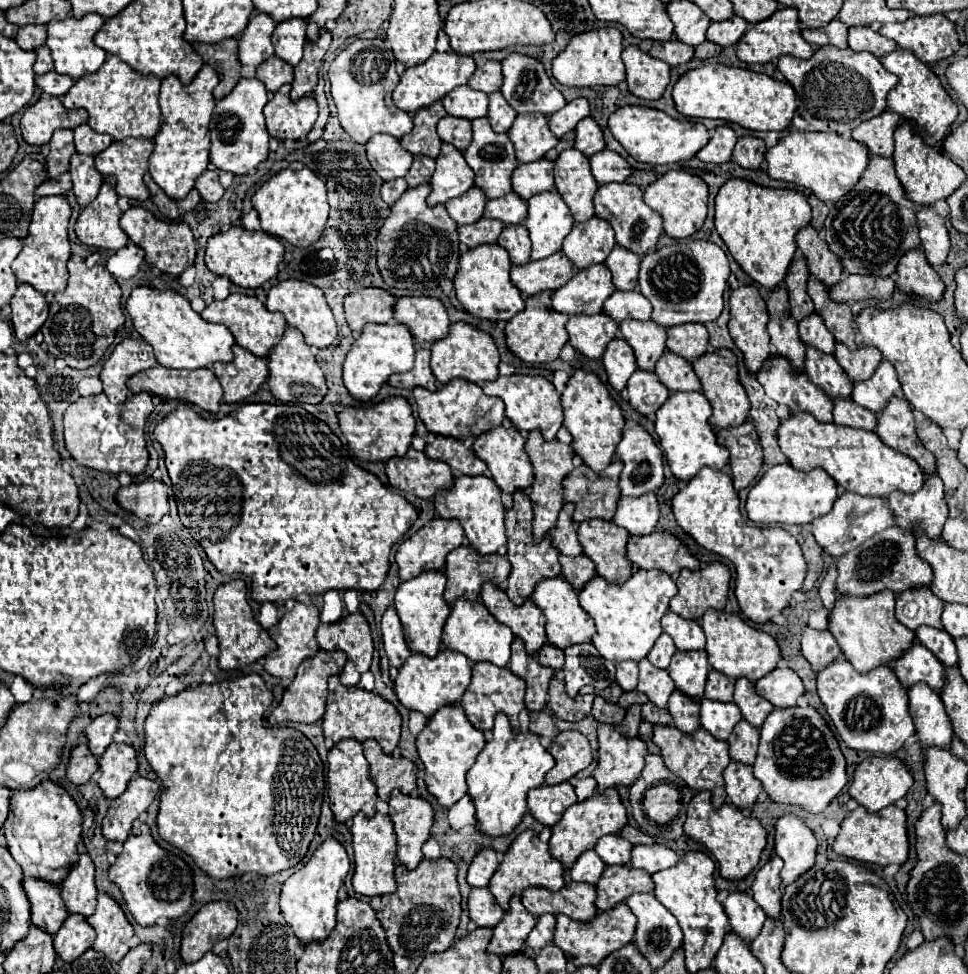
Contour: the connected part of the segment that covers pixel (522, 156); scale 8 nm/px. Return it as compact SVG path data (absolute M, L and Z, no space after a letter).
M519 114L509 130L519 162L533 162L557 146L557 136L549 130L545 114Z

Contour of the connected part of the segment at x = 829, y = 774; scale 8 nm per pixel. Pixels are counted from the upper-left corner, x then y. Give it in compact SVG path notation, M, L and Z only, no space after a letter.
M793 706L787 710L773 710L761 726L761 744L757 752L757 760L753 764L755 778L761 780L765 792L771 800L783 804L797 804L809 812L823 812L827 804L841 792L847 784L845 774L845 756L839 748L839 742L825 718L813 706Z

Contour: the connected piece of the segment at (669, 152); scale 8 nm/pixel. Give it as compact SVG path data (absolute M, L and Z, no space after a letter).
M621 106L609 116L609 130L635 160L649 164L673 164L679 160L689 160L709 142L709 130L701 122L683 122L671 118L663 110L647 106Z

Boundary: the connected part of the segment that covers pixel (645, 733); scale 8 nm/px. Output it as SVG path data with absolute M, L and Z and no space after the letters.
M643 720L643 722L639 724L639 736L647 742L647 746L649 746L649 752L651 752L651 754L659 754L659 748L657 748L657 746L655 746L655 742L653 742L653 724L651 724L651 722Z

